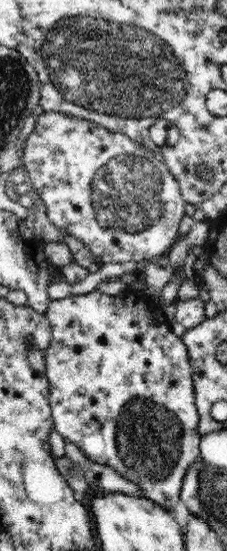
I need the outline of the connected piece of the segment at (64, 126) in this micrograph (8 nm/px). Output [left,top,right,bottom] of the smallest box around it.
[20,113,186,265]

